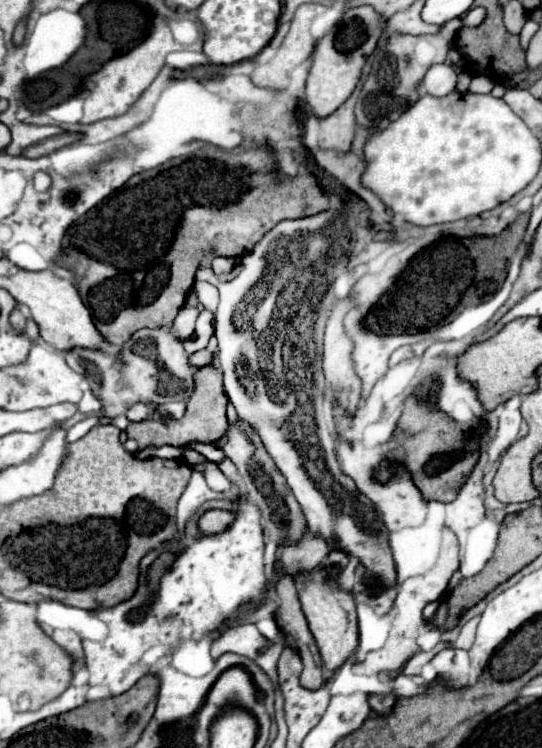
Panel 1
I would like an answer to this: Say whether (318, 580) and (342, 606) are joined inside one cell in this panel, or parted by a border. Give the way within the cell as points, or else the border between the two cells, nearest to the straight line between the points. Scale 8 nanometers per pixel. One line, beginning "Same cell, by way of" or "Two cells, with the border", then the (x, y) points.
Same cell, by way of (331, 593)

